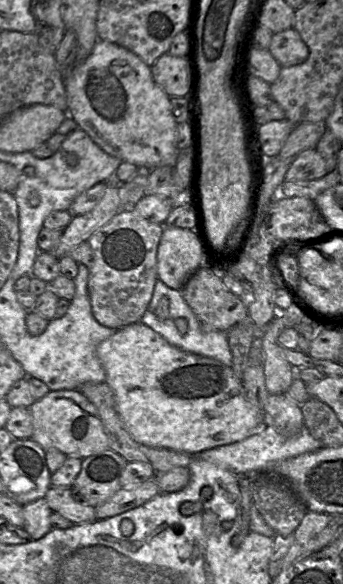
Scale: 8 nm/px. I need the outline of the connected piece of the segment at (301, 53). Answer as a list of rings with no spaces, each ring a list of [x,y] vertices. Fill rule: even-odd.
[[[294,28],[273,34],[268,50],[282,67],[301,64],[309,55],[308,46]]]

